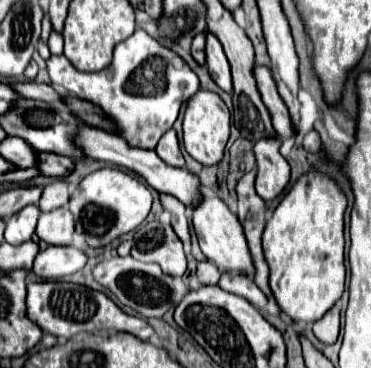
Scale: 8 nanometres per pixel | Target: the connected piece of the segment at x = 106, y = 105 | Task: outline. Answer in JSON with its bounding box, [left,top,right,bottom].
[47,30,199,150]

